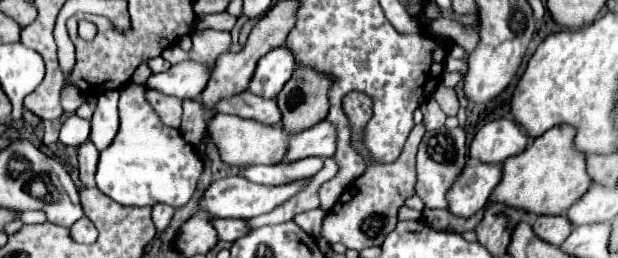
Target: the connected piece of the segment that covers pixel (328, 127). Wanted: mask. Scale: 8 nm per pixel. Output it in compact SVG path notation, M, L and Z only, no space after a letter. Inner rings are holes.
M327 119L313 125L311 129L305 129L301 133L295 133L289 141L287 159L297 161L303 157L333 157L337 151L337 131L335 125Z

